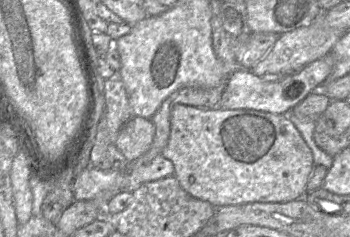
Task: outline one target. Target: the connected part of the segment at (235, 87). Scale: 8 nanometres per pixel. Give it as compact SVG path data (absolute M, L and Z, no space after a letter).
M328 54L289 74L257 76L251 70L238 68L227 79L218 107L225 110L244 109L286 115L311 93L321 89L329 78L332 67L333 59Z

